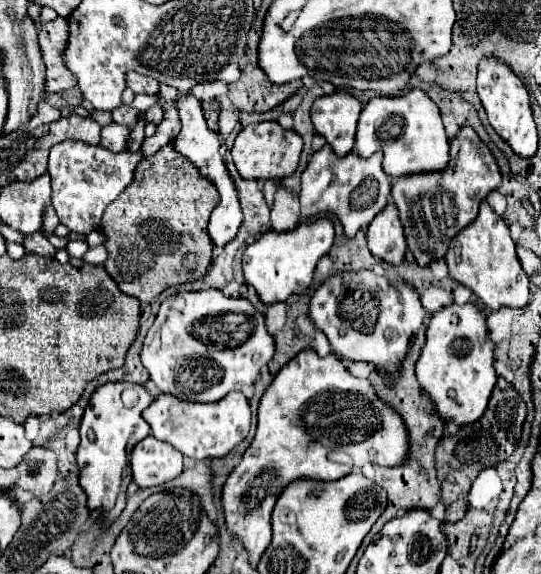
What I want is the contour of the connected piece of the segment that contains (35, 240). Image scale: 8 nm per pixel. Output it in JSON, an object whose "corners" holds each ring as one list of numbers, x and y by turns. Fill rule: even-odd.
{"corners":[[40,232,25,236,23,246,27,253,53,257,57,250,49,240]]}

